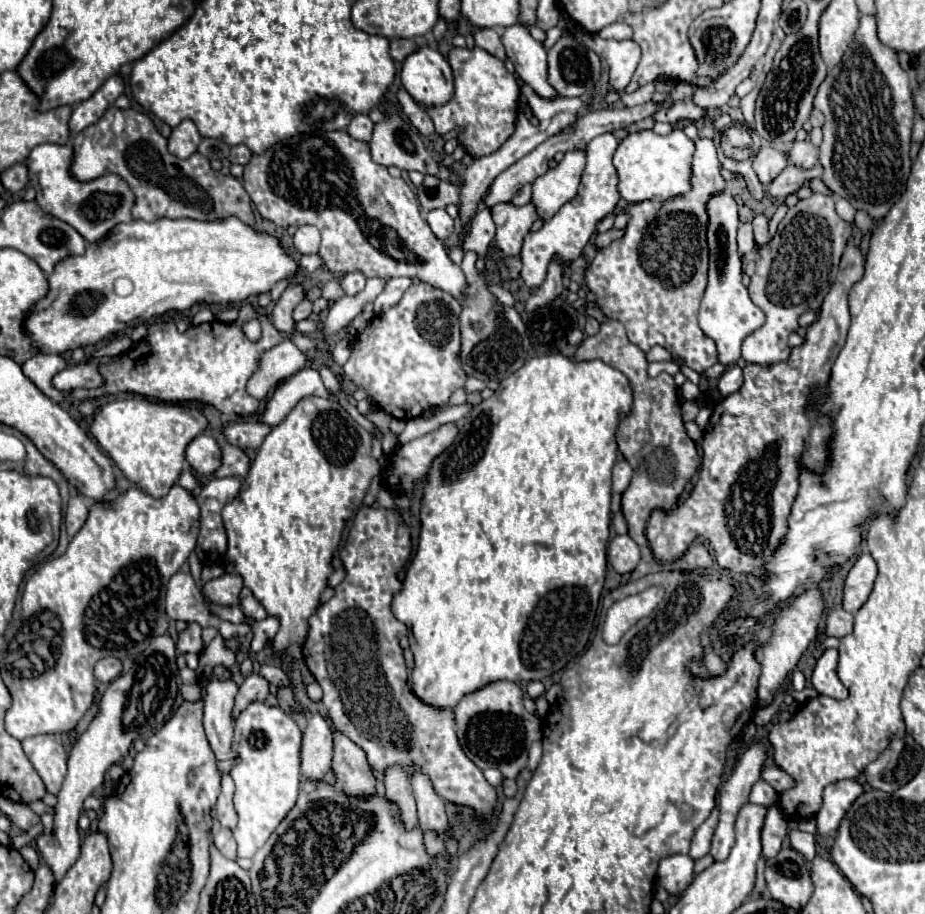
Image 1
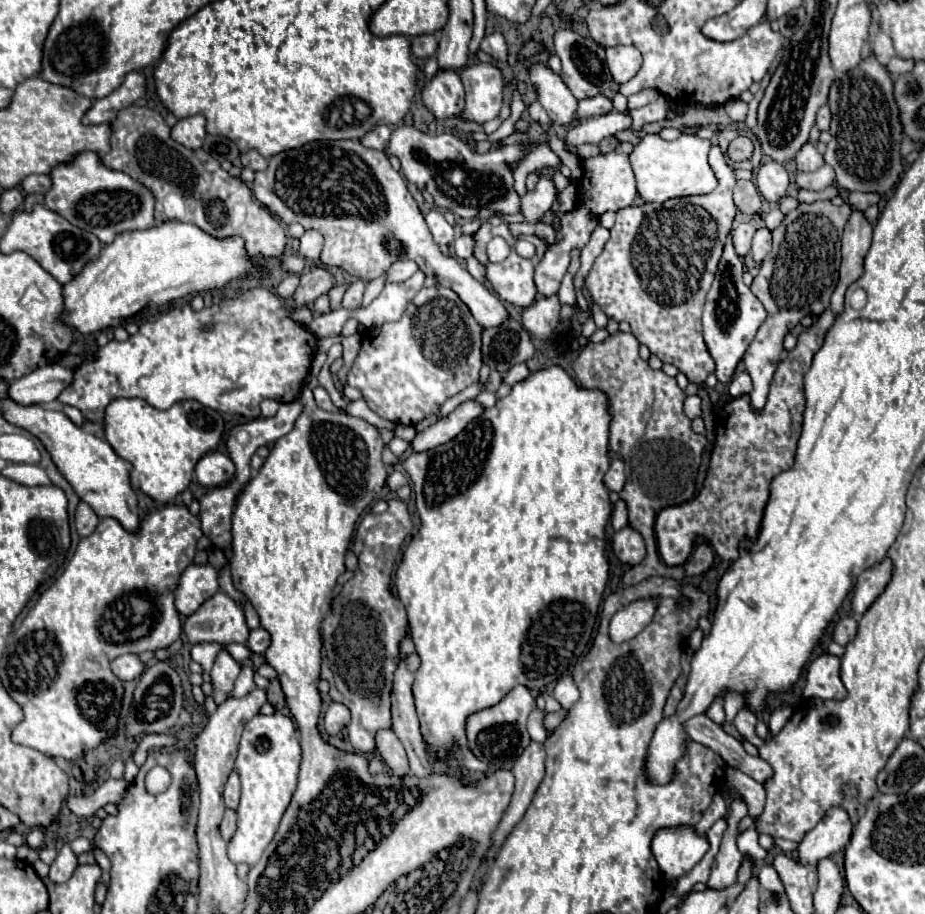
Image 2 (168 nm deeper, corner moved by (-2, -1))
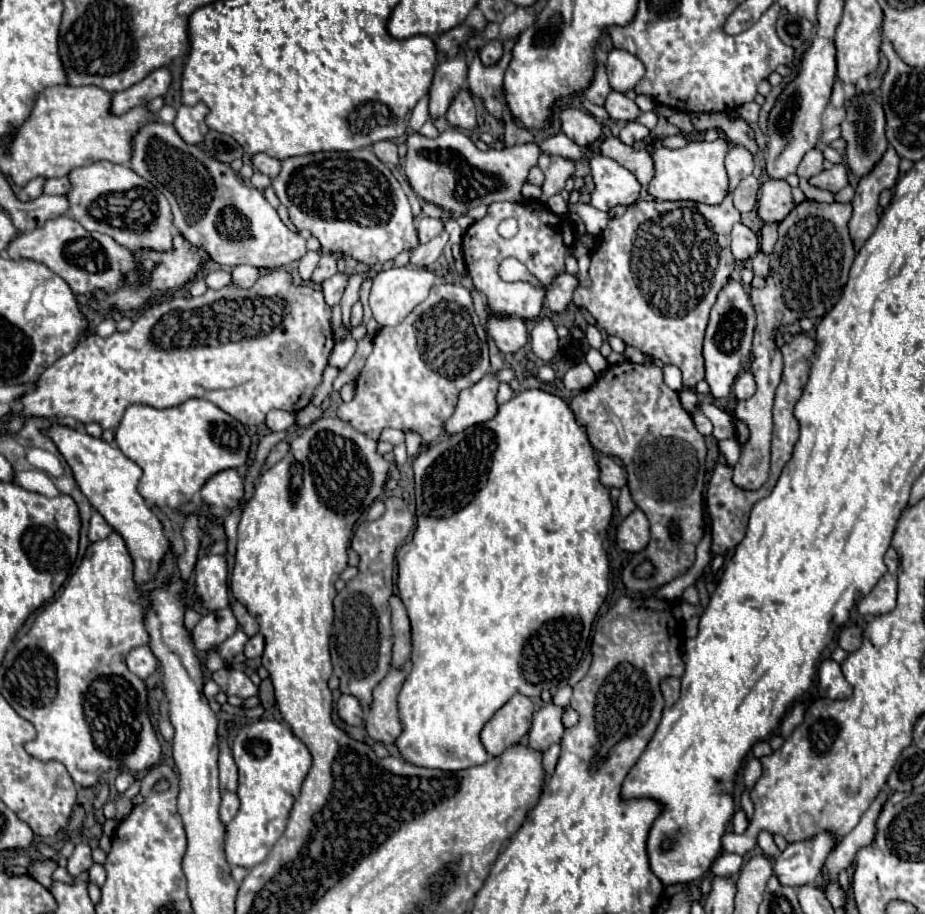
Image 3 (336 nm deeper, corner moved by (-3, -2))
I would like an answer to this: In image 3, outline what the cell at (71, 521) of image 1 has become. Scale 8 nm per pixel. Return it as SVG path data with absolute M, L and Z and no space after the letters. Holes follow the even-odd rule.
M93 512L91 520L89 520L89 534L87 534L89 540L91 540L91 542L101 540L101 538L105 538L111 530L113 530L113 528L105 522L105 518L103 518L99 512Z

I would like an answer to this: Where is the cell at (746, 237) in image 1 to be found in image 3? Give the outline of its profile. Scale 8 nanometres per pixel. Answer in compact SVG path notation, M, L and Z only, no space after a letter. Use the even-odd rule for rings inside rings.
M741 222L733 226L733 234L731 234L731 252L735 256L735 260L747 260L751 256L755 256L755 252L759 250L759 238L757 234L743 226Z

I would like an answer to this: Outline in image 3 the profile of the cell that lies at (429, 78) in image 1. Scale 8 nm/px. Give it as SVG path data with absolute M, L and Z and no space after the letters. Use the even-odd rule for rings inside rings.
M461 88L453 102L449 104L449 110L445 114L447 122L455 128L475 128L475 104L473 104L473 98L471 98L471 92Z

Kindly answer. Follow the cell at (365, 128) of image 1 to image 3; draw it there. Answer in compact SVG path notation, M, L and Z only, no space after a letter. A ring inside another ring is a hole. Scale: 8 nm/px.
M391 140L375 142L375 144L373 144L373 152L377 154L377 158L379 158L381 162L399 164L399 158L397 158L397 144L395 144L395 142L391 142Z

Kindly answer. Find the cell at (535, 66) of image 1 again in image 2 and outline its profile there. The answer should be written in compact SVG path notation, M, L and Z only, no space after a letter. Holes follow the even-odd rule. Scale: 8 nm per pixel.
M536 63L530 69L530 79L536 85L538 101L550 115L554 125L570 127L576 121L578 101L570 93L570 89L562 83L562 79L546 65Z

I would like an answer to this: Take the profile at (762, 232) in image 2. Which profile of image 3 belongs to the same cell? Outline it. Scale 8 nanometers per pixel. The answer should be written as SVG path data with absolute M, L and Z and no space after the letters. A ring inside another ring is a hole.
M761 250L753 256L753 272L757 274L757 276L767 276L769 274L769 258L767 258L767 254L763 254Z

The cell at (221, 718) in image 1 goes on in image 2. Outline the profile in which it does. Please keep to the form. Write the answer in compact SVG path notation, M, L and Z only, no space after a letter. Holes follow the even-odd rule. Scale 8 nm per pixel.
M222 649L218 655L216 655L216 661L214 661L214 667L210 671L212 675L212 685L214 685L214 701L220 705L228 699L228 693L232 691L232 685L236 681L240 673L240 663L232 659L232 655Z

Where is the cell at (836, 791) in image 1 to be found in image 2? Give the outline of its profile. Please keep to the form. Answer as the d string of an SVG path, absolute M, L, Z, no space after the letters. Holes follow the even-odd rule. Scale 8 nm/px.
M830 809L828 815L798 843L796 861L802 865L816 865L820 859L830 857L844 849L850 841L852 823L844 809Z

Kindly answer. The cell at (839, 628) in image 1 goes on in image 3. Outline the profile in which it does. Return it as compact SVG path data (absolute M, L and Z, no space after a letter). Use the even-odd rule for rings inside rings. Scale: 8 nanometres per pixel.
M851 624L851 626L845 626L839 634L839 646L845 650L845 652L853 652L861 646L861 628L857 624Z

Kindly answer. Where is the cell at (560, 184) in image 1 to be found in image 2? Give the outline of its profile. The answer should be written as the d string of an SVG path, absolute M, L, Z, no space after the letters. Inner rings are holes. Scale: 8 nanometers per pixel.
M570 183L570 187L566 187L562 193L558 193L558 197L560 197L560 201L562 201L562 211L572 211L574 209L574 197L576 197L576 189L574 189L574 185Z

